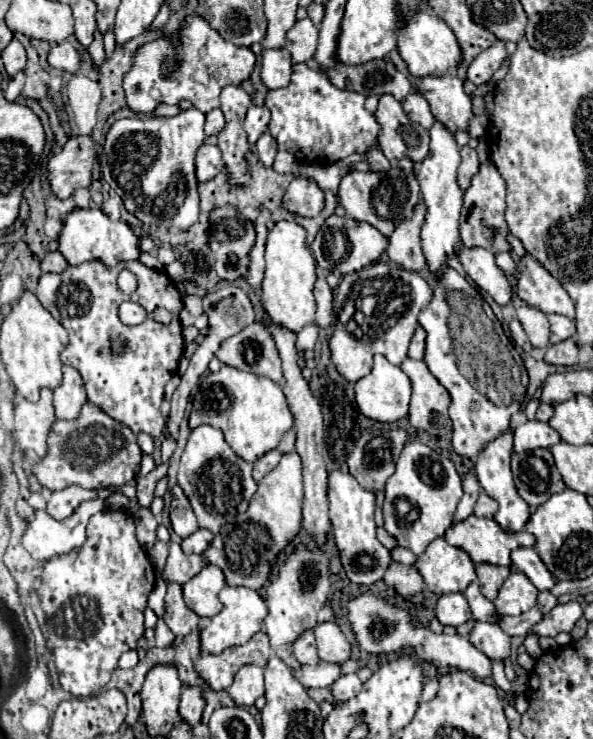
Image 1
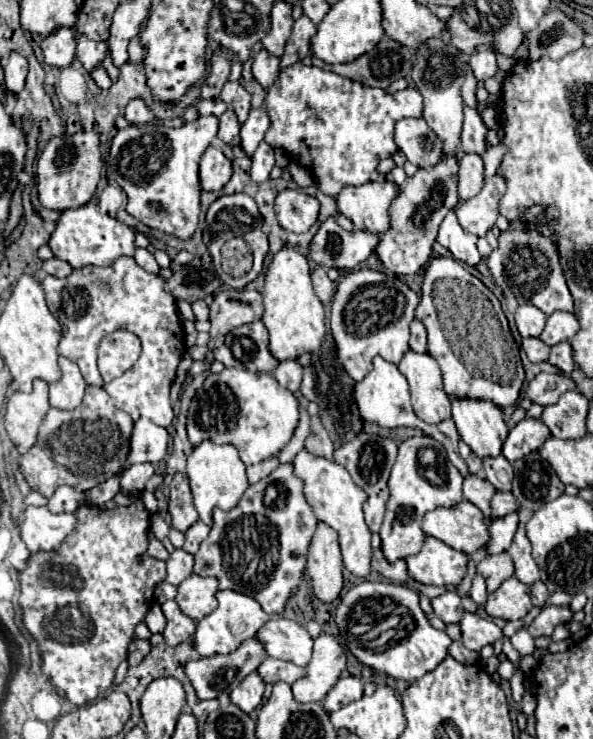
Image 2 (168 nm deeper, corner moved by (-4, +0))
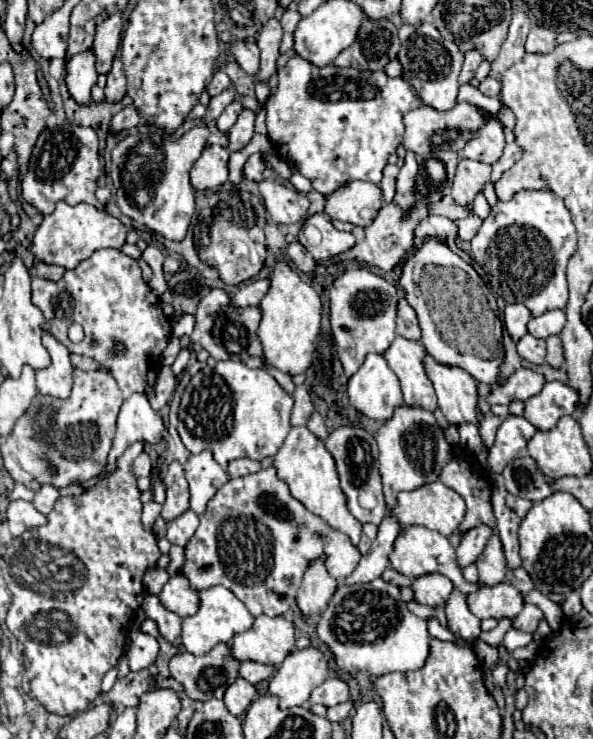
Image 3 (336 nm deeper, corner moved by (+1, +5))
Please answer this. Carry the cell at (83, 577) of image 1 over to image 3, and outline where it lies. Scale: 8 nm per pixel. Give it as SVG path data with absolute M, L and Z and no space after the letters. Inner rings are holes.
M142 443L130 445L118 459L118 471L108 479L82 495L60 497L48 515L48 523L16 537L6 551L2 573L12 591L6 625L24 645L24 657L28 661L24 663L26 671L22 687L50 713L80 713L100 695L106 671L114 667L124 653L130 619L146 597L142 577L162 555L154 533L146 531L140 523L142 501L136 477L130 471L132 461L142 453L142 449Z

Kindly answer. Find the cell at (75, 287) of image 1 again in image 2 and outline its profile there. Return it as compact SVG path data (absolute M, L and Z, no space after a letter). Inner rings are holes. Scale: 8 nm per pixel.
M121 256L109 268L85 266L73 270L71 276L63 280L47 276L41 282L47 306L61 324L63 338L59 342L59 354L79 366L87 384L103 386L115 400L115 406L125 410L133 420L147 416L155 420L155 424L167 428L173 422L169 388L175 380L177 364L185 352L185 338L175 298L165 292L163 284L165 282L159 276L145 272L129 256ZM115 330L133 332L141 340L143 352L129 372L105 384L97 370L97 346L105 334Z

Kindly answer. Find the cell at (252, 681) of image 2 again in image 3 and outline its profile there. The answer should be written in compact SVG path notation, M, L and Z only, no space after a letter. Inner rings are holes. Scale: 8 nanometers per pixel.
M238 677L238 679L226 689L226 693L224 693L224 703L226 703L226 707L228 707L230 713L242 715L242 713L248 709L248 705L252 703L254 695L256 695L256 687L254 687L252 683L248 683L246 679Z

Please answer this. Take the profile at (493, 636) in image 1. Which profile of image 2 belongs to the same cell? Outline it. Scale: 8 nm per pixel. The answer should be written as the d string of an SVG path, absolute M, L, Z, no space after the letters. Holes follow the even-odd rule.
M467 612L459 620L461 628L461 642L469 648L479 652L485 644L493 644L501 638L501 628L491 618L479 618L473 612Z

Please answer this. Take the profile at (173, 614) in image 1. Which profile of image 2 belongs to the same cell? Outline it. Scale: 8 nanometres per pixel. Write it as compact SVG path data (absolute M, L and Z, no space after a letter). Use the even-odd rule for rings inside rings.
M167 600L165 604L161 604L161 610L167 618L167 628L163 632L165 642L169 646L179 646L181 642L189 642L195 634L195 620L185 616L173 600Z

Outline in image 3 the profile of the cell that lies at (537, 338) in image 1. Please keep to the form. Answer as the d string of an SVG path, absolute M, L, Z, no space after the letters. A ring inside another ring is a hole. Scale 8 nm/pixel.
M522 303L506 305L506 309L504 309L504 327L508 329L508 333L514 341L518 341L522 335L528 333L530 319L532 319L532 315Z

